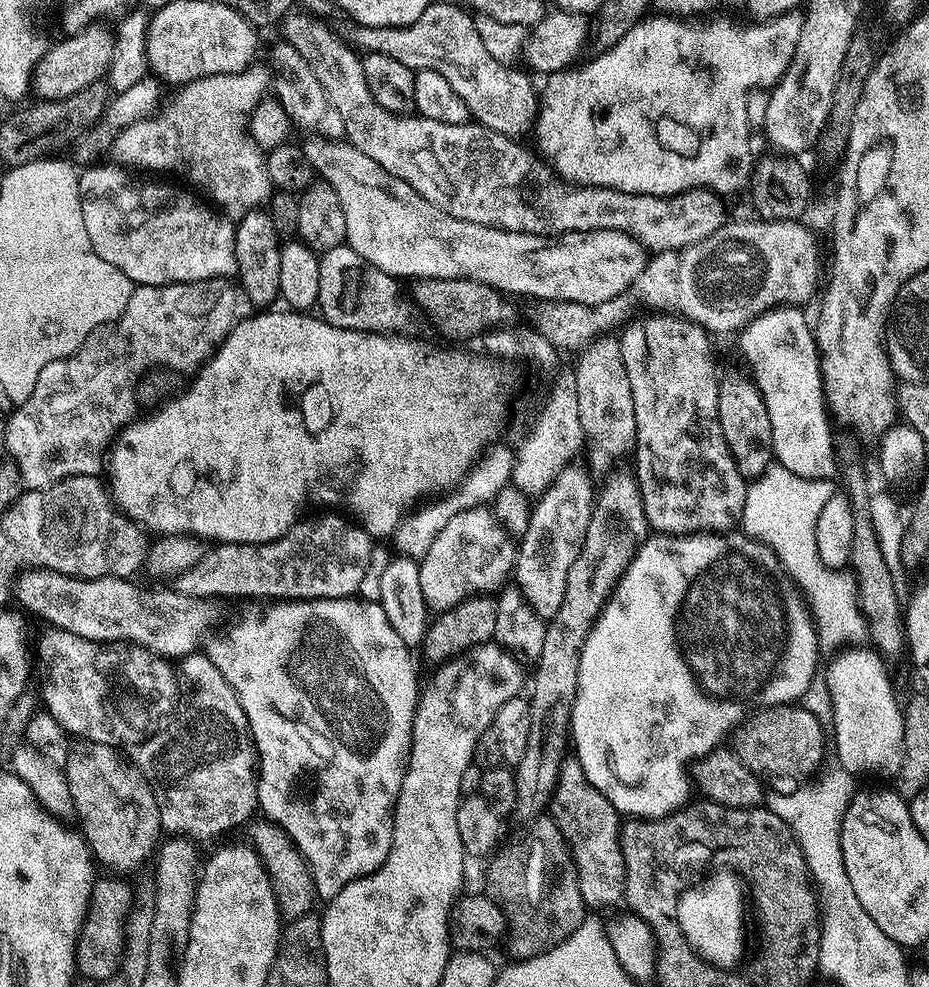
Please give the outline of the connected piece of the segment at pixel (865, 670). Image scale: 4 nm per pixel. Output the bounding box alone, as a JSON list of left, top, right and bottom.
[826,646,905,778]

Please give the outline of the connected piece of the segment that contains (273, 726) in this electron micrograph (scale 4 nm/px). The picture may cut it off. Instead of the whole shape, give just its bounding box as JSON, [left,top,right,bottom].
[202,598,421,902]

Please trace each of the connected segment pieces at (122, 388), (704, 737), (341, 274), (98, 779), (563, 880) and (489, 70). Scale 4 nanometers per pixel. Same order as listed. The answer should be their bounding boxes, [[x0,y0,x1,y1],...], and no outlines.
[[8,282,236,490],[570,530,818,822],[318,246,413,334],[66,742,162,874],[483,815,586,961],[355,3,538,138]]

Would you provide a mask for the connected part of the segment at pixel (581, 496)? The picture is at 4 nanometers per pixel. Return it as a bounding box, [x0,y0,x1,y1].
[514,467,593,622]

